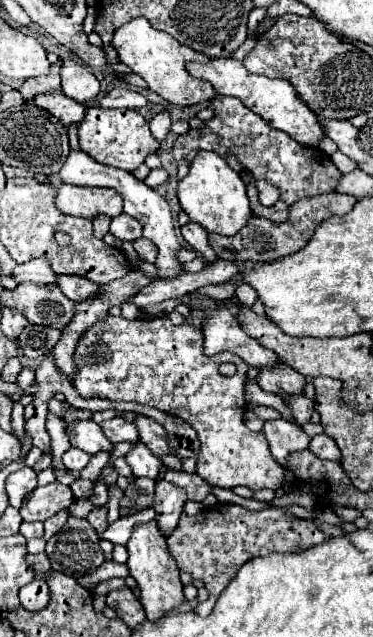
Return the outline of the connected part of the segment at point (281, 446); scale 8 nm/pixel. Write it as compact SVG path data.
M273 420L273 422L265 422L263 428L269 448L271 448L271 456L283 466L287 468L287 460L289 454L297 452L297 450L305 450L309 446L309 436L301 430L301 426L297 426L295 422L285 422L285 420Z

